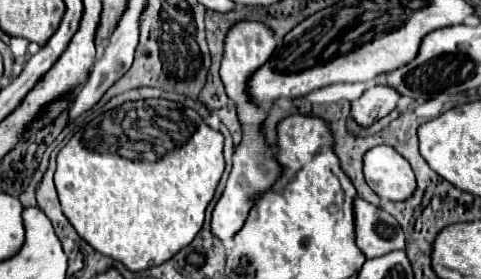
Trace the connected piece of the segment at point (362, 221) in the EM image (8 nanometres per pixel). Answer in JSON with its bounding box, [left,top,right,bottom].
[354,197,404,259]

